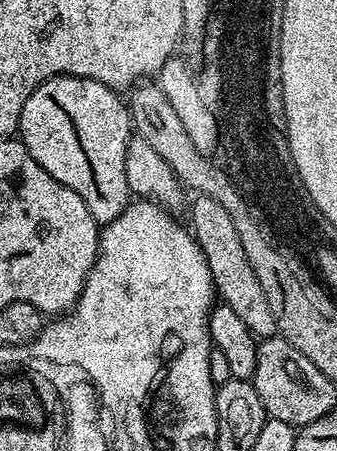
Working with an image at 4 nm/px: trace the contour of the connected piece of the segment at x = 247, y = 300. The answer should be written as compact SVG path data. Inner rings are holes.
M199 194L194 199L190 227L207 259L217 296L230 307L230 311L234 311L234 315L238 315L238 319L242 319L242 323L246 323L253 337L277 336L276 320L266 303L262 283L258 283L258 275L254 275L254 270L250 268L250 259L246 259L246 251L242 251L242 239L238 239L238 230L228 220L225 207L211 194Z

